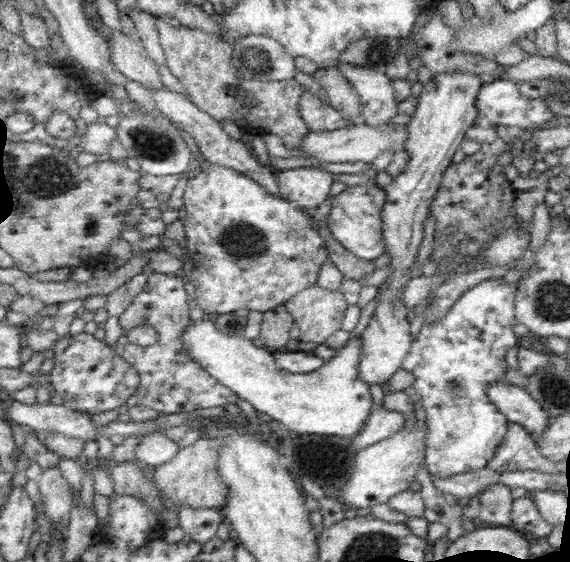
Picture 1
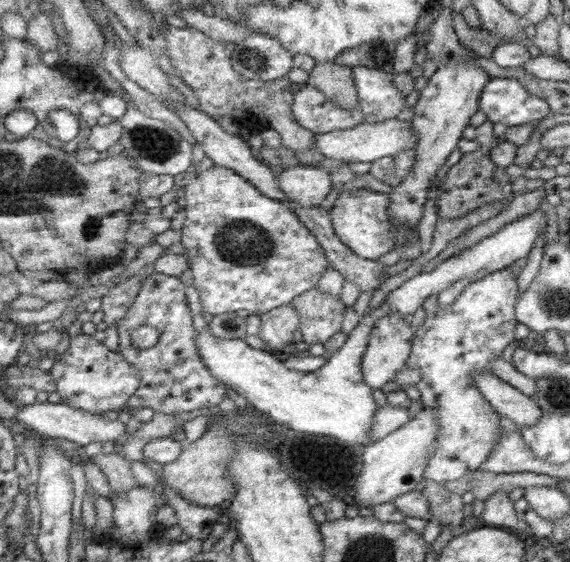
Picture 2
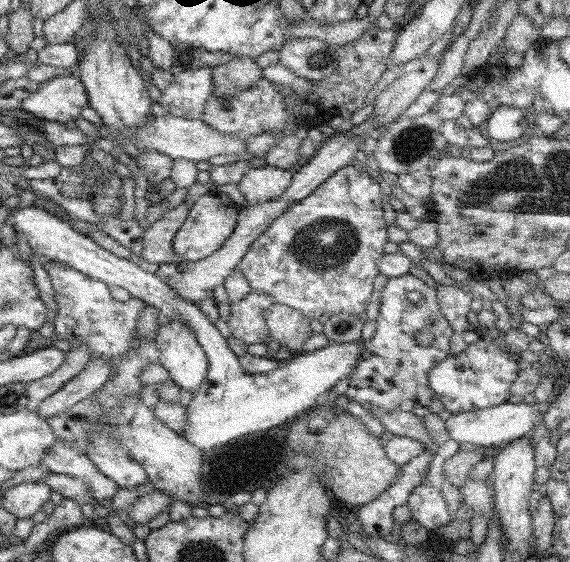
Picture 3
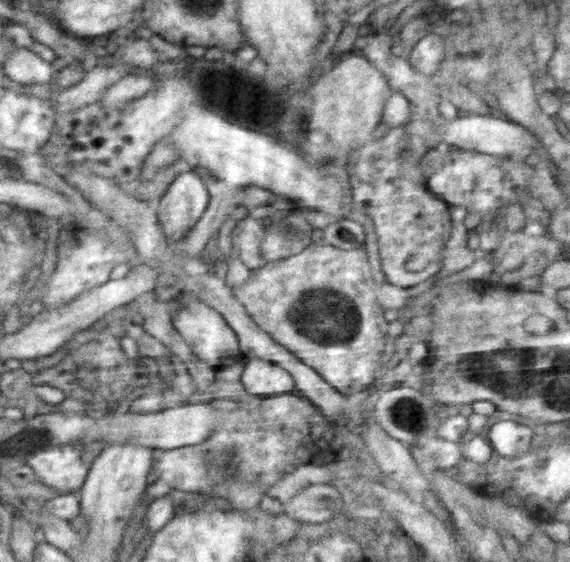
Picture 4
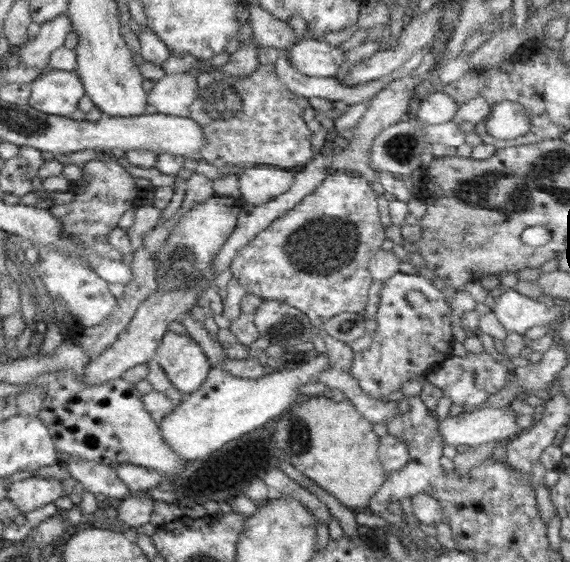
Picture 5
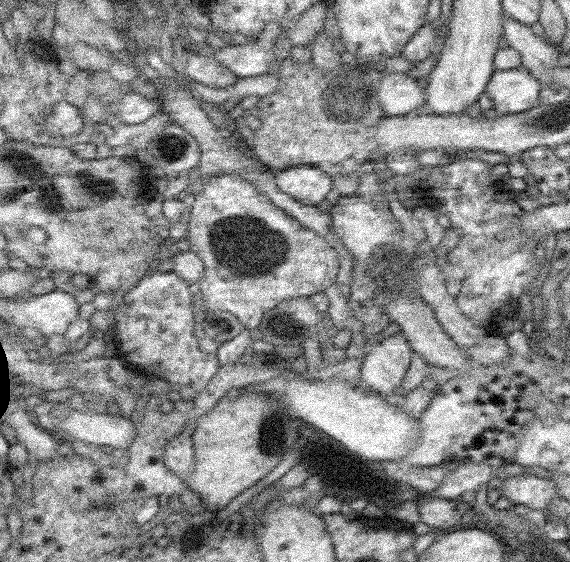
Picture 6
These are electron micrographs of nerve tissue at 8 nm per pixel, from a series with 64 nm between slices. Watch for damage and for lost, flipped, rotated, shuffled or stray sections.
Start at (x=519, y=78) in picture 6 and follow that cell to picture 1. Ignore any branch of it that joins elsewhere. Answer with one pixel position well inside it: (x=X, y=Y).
(x=499, y=101)

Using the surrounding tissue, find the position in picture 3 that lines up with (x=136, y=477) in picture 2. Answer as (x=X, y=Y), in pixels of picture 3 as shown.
(x=433, y=477)

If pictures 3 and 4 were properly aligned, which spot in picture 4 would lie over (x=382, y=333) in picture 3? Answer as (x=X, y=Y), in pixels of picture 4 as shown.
(x=383, y=228)

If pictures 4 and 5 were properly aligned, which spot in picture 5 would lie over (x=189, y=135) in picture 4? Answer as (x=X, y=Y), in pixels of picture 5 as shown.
(x=189, y=428)

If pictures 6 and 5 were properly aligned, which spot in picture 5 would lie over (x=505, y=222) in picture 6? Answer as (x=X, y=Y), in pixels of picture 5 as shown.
(x=64, y=222)

